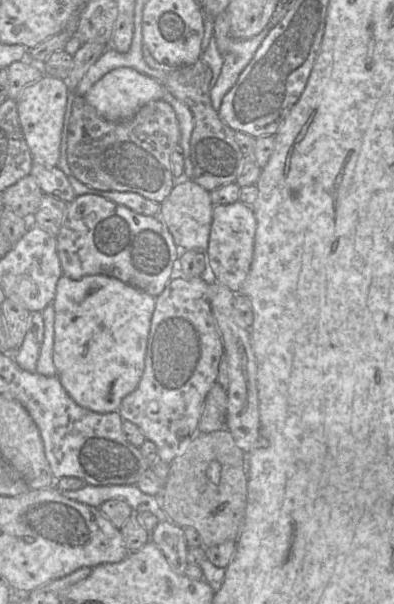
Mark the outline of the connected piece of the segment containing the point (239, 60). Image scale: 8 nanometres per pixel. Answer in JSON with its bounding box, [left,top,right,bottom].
[210,26,271,111]

